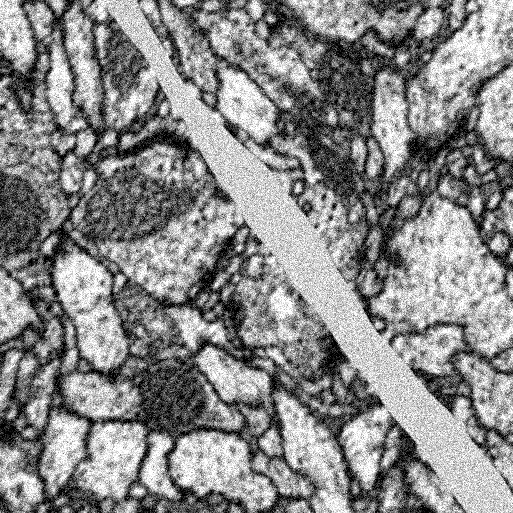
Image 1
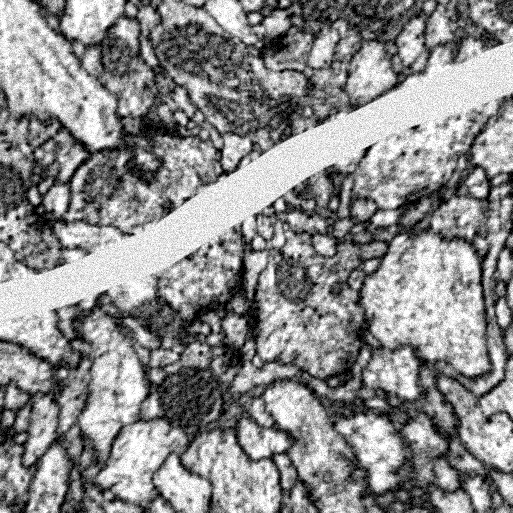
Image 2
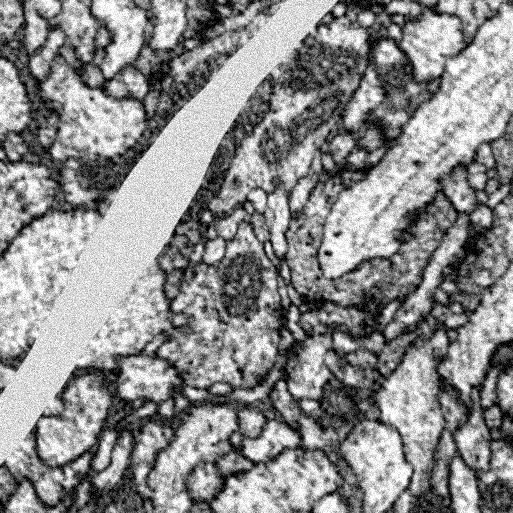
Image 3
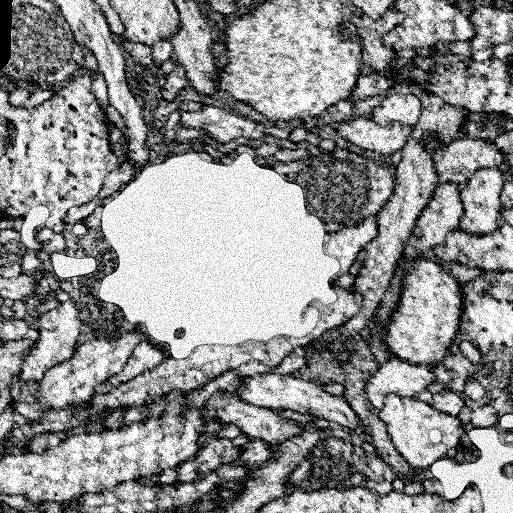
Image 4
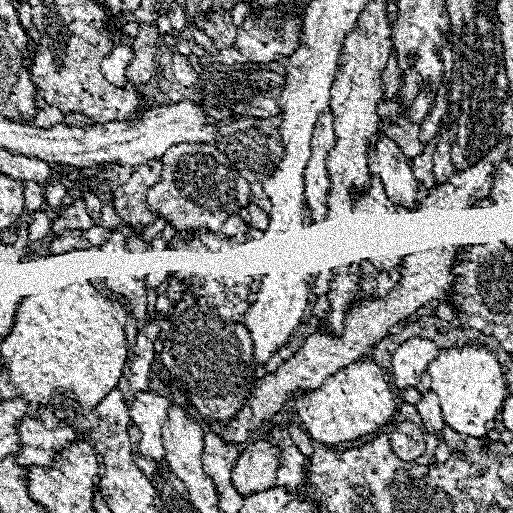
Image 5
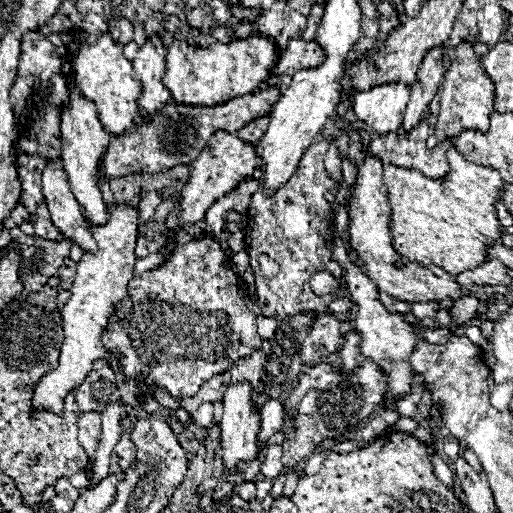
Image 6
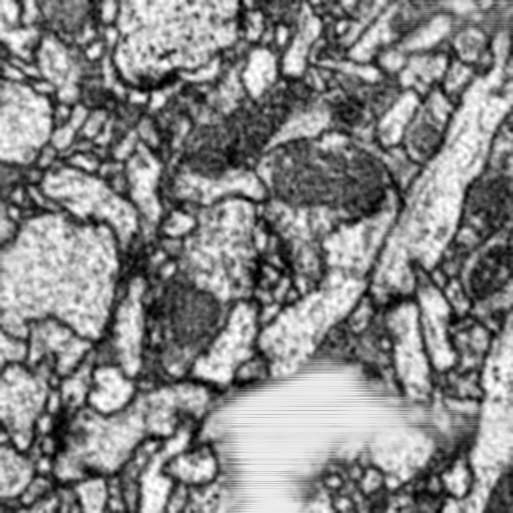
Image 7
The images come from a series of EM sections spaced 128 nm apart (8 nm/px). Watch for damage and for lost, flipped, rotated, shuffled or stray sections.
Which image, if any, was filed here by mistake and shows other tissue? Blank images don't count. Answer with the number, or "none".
none

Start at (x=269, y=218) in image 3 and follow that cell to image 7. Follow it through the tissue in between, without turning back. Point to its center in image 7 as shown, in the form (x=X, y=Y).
(x=309, y=29)

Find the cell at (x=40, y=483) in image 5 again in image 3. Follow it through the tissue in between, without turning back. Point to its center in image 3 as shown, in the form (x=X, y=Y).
(x=62, y=440)

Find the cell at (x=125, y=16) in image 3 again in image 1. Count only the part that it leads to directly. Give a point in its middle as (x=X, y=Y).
(x=390, y=129)

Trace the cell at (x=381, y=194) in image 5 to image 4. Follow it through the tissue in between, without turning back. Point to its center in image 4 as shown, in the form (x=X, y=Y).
(x=288, y=393)

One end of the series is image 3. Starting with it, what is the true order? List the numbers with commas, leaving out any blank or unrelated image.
3, 2, 1, 6, 7, 4, 5

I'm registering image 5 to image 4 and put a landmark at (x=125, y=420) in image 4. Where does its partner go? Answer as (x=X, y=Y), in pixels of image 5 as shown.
(x=385, y=80)

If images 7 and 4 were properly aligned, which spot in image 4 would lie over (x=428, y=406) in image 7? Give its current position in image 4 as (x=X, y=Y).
(x=385, y=443)

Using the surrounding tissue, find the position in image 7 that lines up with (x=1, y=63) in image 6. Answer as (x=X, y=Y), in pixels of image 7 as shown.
(x=496, y=471)

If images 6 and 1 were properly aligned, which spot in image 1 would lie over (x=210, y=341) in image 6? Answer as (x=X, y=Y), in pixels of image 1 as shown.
(x=193, y=192)

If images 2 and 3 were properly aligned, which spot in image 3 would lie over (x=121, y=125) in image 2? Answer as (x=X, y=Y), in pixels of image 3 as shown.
(x=393, y=150)

